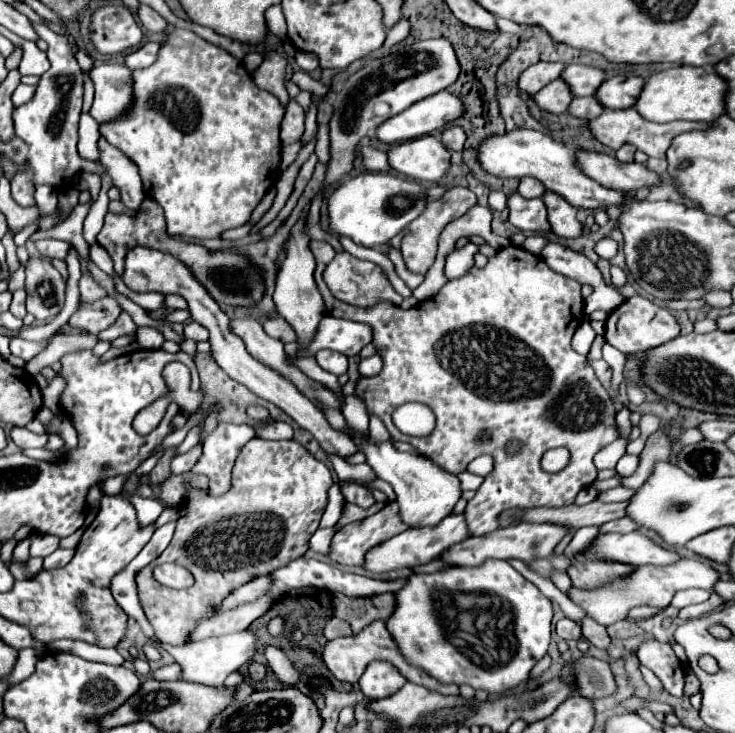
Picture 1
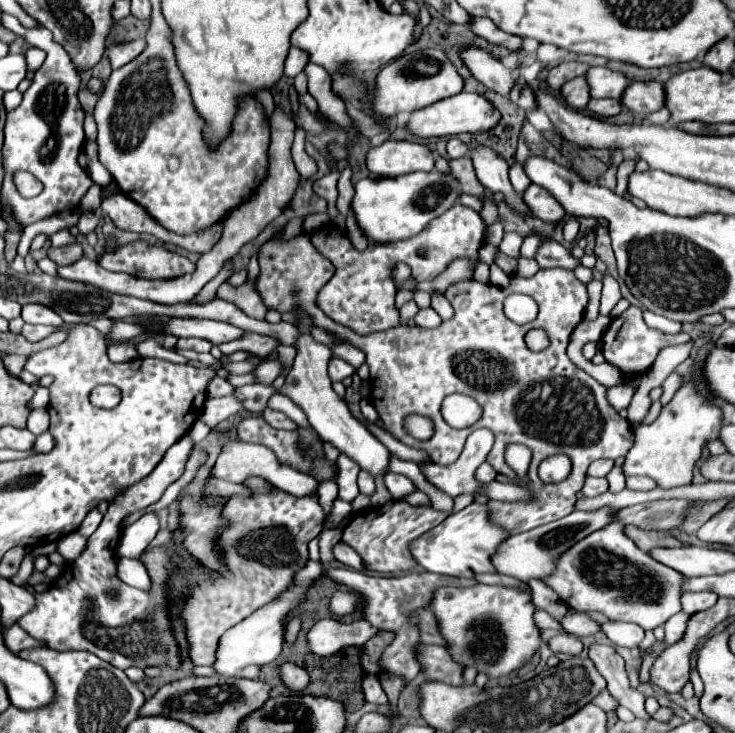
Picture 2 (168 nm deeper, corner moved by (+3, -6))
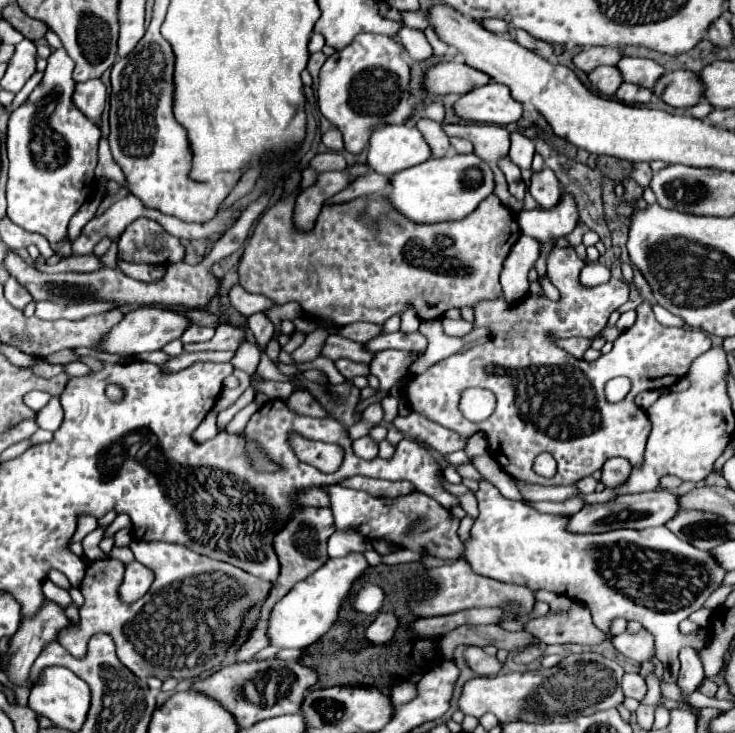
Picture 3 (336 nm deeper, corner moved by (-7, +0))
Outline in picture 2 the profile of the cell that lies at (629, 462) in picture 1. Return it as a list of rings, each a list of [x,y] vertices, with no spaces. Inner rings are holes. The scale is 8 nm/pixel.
[[[626,477],[626,487],[636,491],[650,491],[656,487],[656,483],[648,477]]]

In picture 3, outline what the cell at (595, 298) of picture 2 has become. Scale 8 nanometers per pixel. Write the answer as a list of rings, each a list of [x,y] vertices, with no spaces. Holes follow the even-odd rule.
[[[600,263],[586,265],[579,276],[580,283],[586,287],[596,287],[600,283],[606,283],[608,279],[610,279],[610,271]]]

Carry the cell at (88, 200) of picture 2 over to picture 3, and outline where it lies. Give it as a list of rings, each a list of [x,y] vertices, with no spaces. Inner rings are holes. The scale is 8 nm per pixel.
[[[102,137],[100,139],[100,149],[98,149],[98,165],[96,165],[96,177],[106,177],[110,181],[116,181],[120,183],[122,187],[128,187],[126,183],[126,177],[122,173],[122,169],[114,163],[112,159],[112,153],[110,153],[110,147],[108,147],[108,141]]]

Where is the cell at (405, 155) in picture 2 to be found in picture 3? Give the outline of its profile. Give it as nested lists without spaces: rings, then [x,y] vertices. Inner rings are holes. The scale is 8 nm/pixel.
[[[388,125],[372,133],[368,165],[382,175],[394,175],[430,159],[430,147],[416,127]]]

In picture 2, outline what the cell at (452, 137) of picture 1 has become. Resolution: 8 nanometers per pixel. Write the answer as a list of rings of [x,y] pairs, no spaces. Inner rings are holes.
[[[452,137],[450,141],[448,141],[448,145],[446,145],[446,149],[448,149],[448,155],[452,157],[452,159],[458,159],[458,157],[464,157],[466,153],[468,153],[468,149],[466,149],[466,145],[458,139],[458,137]]]

